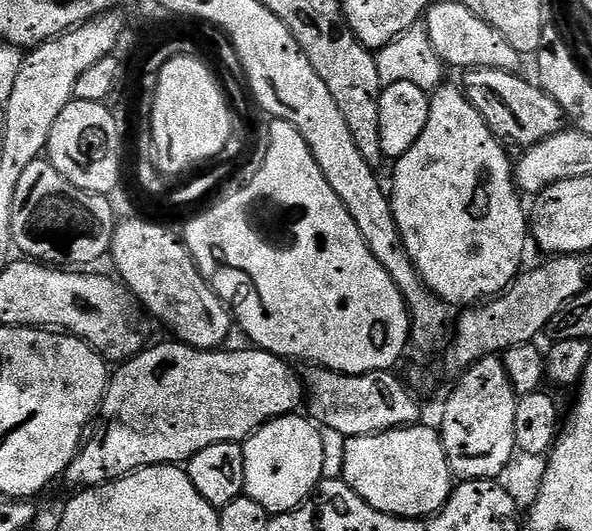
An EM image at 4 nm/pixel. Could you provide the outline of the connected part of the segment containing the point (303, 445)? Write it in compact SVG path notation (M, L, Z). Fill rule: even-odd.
M299 416L274 417L242 442L245 455L244 494L249 499L257 499L268 515L293 511L324 480L320 426L310 416Z

